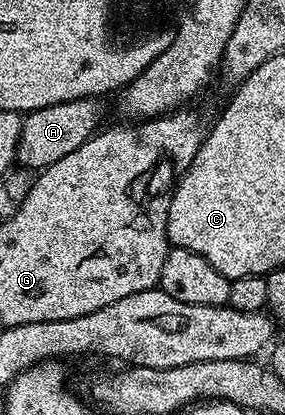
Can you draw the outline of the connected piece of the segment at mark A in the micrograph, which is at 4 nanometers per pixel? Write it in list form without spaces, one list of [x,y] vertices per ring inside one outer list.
[[[98,98],[73,100],[25,113],[18,139],[17,163],[23,168],[41,170],[52,166],[52,162],[60,162],[60,158],[72,154],[72,150],[84,146],[84,142],[99,131],[102,103]]]

